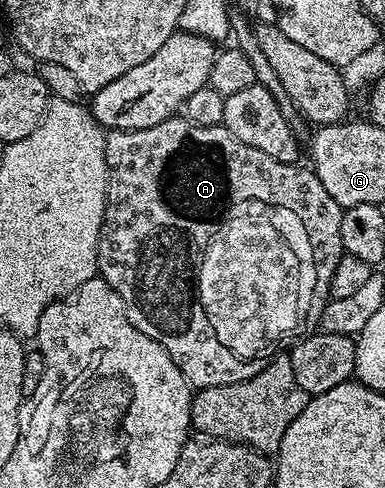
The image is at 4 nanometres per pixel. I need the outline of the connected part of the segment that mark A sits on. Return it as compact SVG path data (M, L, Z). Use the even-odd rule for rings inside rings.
M176 116L166 118L163 121L163 168L161 168L161 174L159 174L159 186L107 186L107 191L105 192L107 212L105 213L105 224L102 224L100 227L99 247L97 248L96 256L99 266L98 277L104 278L109 284L109 288L113 288L113 292L117 292L117 296L121 296L129 320L145 336L151 337L161 344L162 348L167 350L169 356L176 362L177 368L184 374L185 380L192 387L202 388L204 386L237 384L241 380L249 380L253 376L257 376L257 372L261 372L261 368L267 366L269 361L268 355L272 353L271 345L274 342L281 341L282 338L289 337L298 326L305 325L307 317L311 314L311 310L316 309L315 311L318 311L328 301L329 295L332 293L332 291L330 292L331 281L335 278L335 269L338 268L339 261L345 258L341 238L341 222L345 210L344 207L337 204L337 200L333 200L333 196L329 196L329 192L325 192L325 188L321 188L321 180L317 180L317 176L310 169L302 170L301 167L302 165L299 164L278 162L277 160L273 160L273 156L265 156L265 152L261 152L257 148L249 148L249 144L241 144L241 140L237 140L237 136L233 136L233 132L229 132L227 127L222 124L218 126L201 126L198 122L193 122L186 116Z

